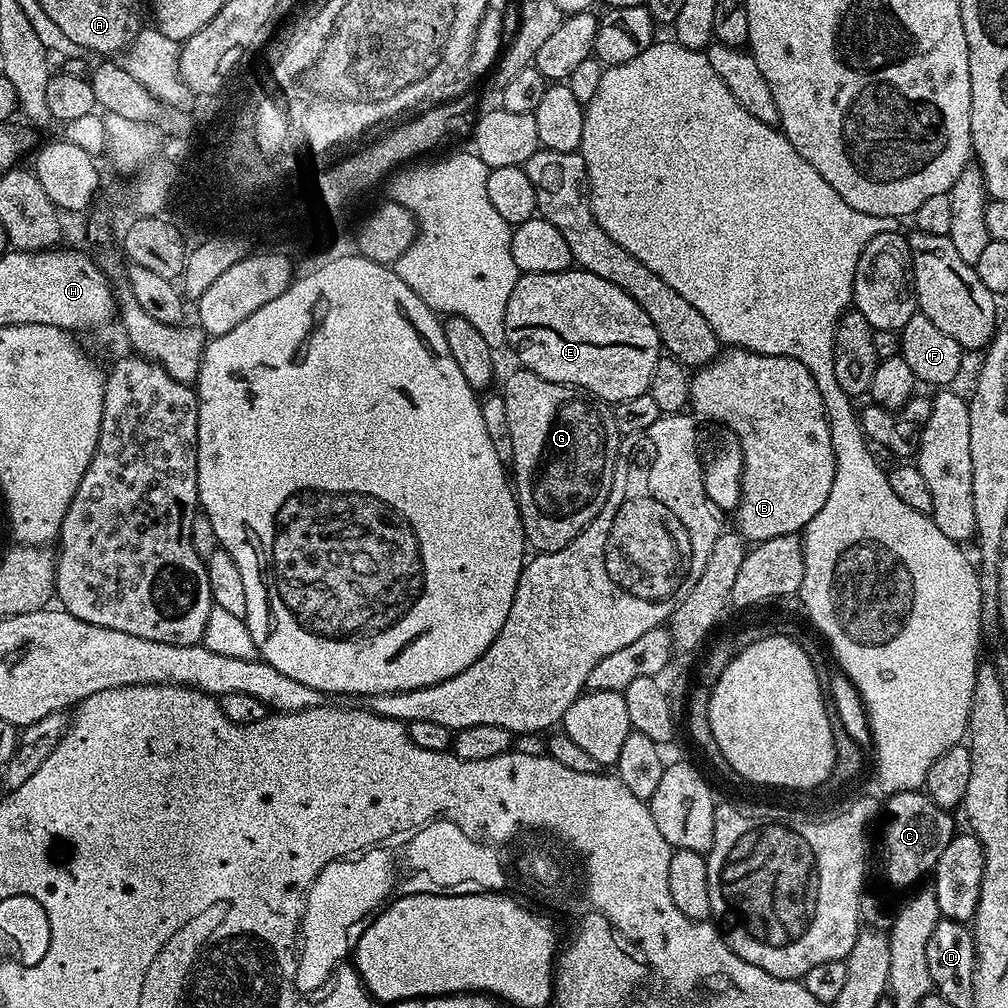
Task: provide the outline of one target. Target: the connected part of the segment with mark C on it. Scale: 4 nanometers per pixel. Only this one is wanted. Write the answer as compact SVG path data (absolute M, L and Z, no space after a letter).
M913 790L910 792L893 792L887 797L888 801L883 801L882 816L884 812L884 876L896 888L908 888L911 884L919 885L920 879L927 877L935 869L938 858L942 850L957 835L958 828L952 821L951 811L939 808L933 802L928 793L923 790Z

